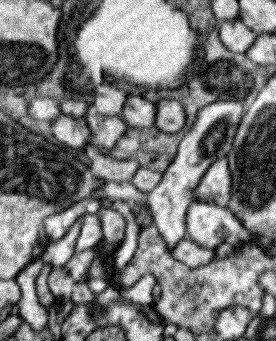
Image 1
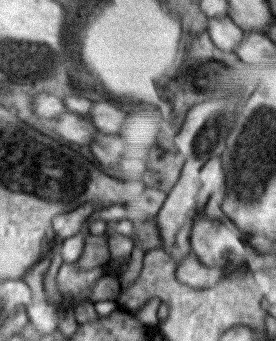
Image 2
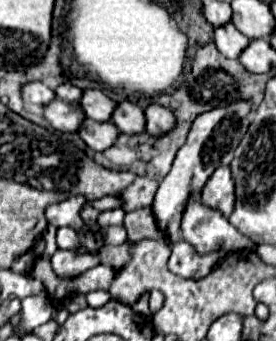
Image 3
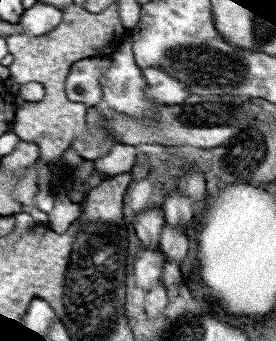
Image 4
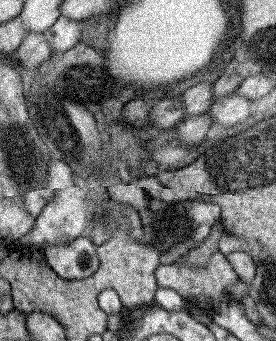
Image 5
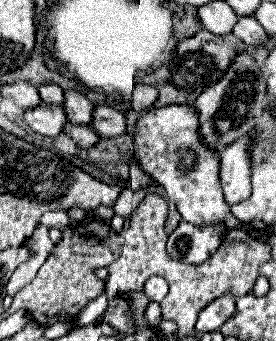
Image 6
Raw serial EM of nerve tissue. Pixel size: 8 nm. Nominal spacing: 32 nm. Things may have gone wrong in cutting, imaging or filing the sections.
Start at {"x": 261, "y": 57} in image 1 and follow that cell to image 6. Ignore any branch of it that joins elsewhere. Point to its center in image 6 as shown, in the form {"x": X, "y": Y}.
{"x": 248, "y": 29}

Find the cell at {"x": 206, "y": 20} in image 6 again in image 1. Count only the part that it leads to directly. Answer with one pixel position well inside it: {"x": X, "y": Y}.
{"x": 235, "y": 35}

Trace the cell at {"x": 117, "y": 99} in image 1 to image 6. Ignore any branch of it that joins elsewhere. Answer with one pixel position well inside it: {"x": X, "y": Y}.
{"x": 79, "y": 108}

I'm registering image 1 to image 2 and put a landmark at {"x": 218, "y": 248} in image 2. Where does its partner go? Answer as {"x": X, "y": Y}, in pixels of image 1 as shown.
{"x": 212, "y": 227}

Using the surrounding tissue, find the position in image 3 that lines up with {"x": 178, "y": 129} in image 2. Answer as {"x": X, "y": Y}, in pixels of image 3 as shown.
{"x": 185, "y": 139}

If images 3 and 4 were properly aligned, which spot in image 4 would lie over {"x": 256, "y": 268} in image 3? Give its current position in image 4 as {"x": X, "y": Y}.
{"x": 111, "y": 20}

